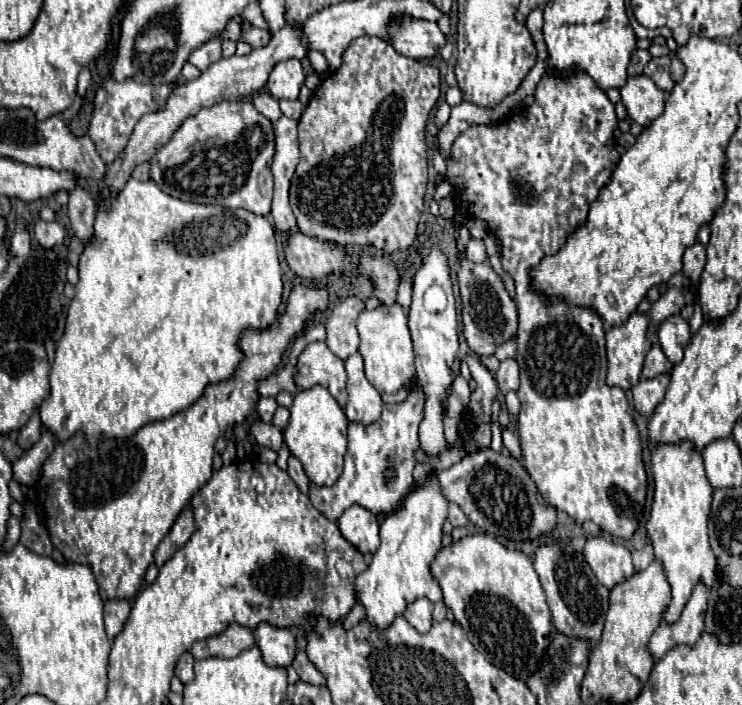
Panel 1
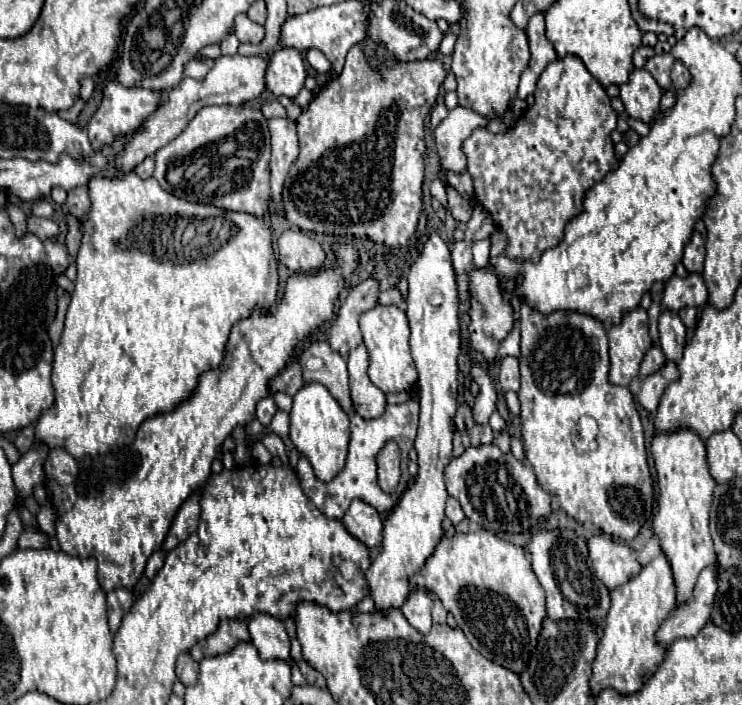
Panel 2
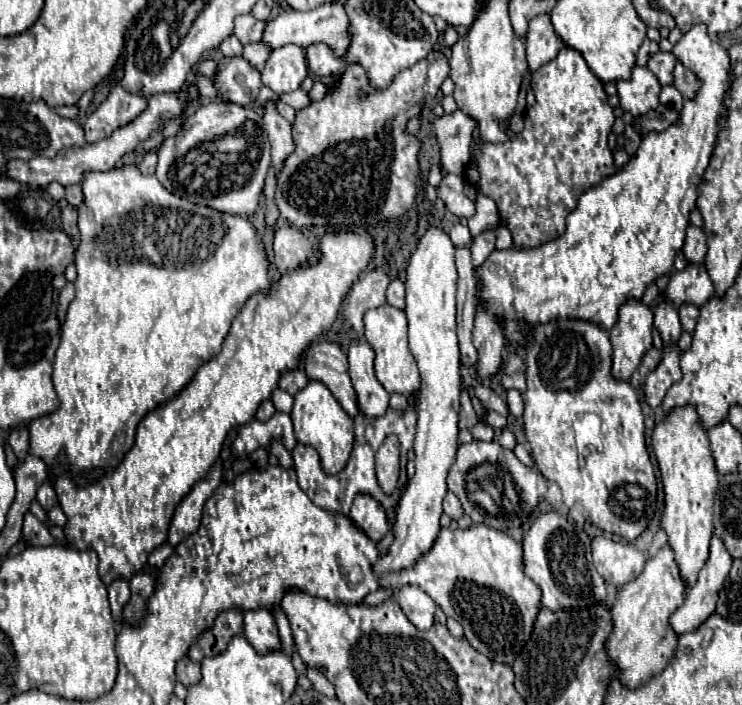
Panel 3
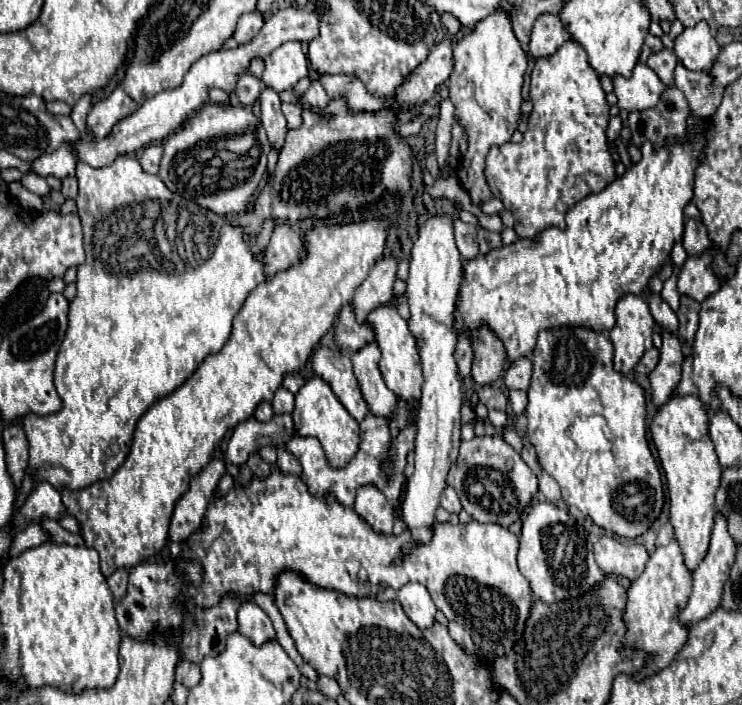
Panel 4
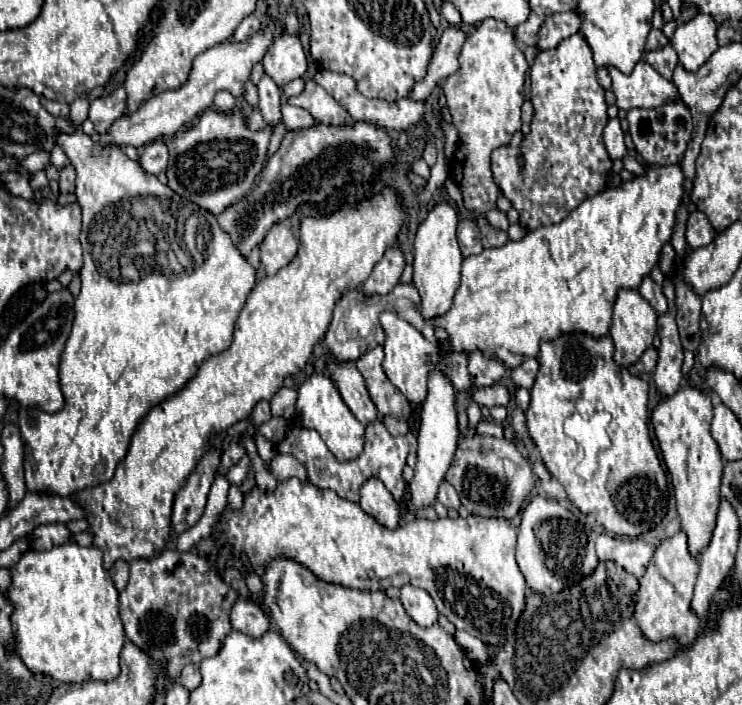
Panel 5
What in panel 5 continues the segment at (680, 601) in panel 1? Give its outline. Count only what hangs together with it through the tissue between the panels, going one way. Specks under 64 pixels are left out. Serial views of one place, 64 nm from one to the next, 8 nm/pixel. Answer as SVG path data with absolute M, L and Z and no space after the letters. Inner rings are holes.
M682 384L676 394L662 398L652 410L652 424L664 462L672 476L682 530L688 534L688 546L694 556L708 546L720 506L720 478L724 460L720 456L720 448L716 448L716 440L710 434L712 408L714 406L706 388Z

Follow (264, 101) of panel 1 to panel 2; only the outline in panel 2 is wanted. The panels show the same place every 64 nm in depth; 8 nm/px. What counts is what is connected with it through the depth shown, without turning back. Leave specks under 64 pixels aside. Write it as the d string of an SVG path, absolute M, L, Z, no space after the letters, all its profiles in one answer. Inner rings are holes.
M272 98L268 104L262 106L262 114L266 118L284 118L286 116L286 108L276 98Z

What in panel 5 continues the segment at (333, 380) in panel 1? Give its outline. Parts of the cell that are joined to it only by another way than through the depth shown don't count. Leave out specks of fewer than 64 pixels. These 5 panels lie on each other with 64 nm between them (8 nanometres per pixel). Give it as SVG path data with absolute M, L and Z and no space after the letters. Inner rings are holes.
M330 362L328 364L328 374L336 382L336 386L338 386L344 402L352 410L352 414L362 424L370 424L374 420L378 420L378 412L376 412L376 406L374 406L374 402L368 394L364 376L358 372L358 368L354 364Z

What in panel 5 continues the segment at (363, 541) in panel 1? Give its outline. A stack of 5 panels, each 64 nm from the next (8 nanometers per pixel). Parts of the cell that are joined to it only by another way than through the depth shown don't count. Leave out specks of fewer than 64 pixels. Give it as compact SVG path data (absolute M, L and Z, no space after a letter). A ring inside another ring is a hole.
M370 478L362 484L360 506L364 512L372 514L382 526L398 528L398 522L400 522L398 502L388 492L388 488L384 488L380 478Z

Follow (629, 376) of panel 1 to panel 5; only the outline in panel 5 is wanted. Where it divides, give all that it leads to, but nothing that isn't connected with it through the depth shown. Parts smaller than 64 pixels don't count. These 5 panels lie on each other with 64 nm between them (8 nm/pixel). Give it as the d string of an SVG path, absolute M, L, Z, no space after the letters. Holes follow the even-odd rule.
M618 290L618 296L616 296L616 304L614 304L614 318L612 318L612 326L610 326L610 336L614 340L614 360L616 364L620 366L630 366L634 364L642 352L652 346L652 340L654 340L654 334L656 334L656 328L658 328L658 314L656 310L640 296L638 290Z

